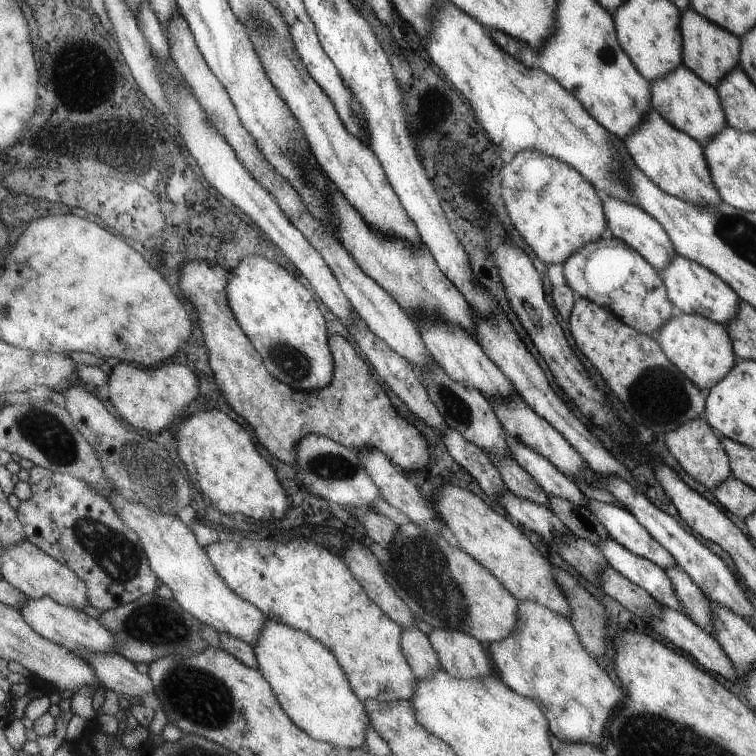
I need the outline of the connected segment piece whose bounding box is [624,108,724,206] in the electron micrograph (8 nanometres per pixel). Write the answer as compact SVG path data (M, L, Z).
M653 108L649 112L645 122L630 134L630 138L624 139L634 164L662 190L686 202L698 206L714 206L724 202L711 177L701 143L685 131L678 130Z

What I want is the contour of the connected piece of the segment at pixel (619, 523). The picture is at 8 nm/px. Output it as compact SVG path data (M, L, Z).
M587 498L585 506L606 527L610 538L625 546L632 554L648 559L663 569L678 566L676 559L622 506Z

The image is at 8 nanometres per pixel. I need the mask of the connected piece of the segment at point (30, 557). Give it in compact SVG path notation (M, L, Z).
M26 539L21 543L8 547L1 554L1 574L8 579L16 588L23 590L30 599L52 597L56 602L71 606L82 611L88 603L88 587L86 581L70 565L60 562L43 548L36 546L32 541Z

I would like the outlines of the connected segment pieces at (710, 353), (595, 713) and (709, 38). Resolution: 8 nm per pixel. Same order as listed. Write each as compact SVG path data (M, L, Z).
M675 311L673 318L663 325L655 338L665 354L704 393L716 387L737 364L738 356L726 326L696 313Z
M521 601L517 608L517 616L512 632L501 641L489 644L495 673L513 691L540 704L546 718L549 719L549 730L557 739L567 743L585 742L601 746L602 732L610 716L610 706L616 708L622 700L620 686L610 682L610 676L596 664L594 658L588 656L589 651L582 646L581 639L567 616L532 601Z
M692 8L682 11L681 26L683 34L683 62L701 79L716 88L735 67L740 66L742 42L737 35L724 30L717 23L713 23Z

